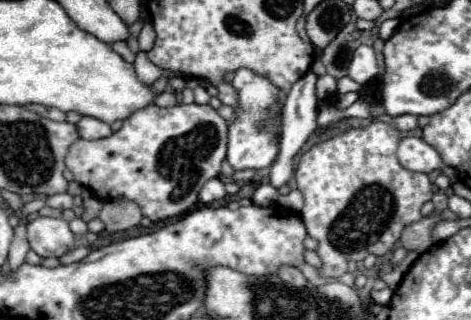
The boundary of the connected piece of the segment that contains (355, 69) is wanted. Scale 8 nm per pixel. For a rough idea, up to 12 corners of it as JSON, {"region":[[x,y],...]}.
{"region":[[357,47],[349,77],[361,85],[379,73],[375,51]]}

